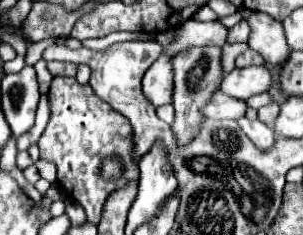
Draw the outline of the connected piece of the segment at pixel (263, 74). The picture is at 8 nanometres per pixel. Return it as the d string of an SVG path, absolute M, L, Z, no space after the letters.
M245 67L245 69L233 69L229 75L225 75L221 83L221 91L235 99L249 99L251 95L267 91L271 85L271 73L267 67Z

